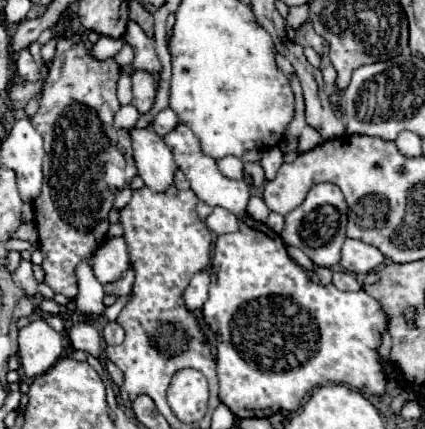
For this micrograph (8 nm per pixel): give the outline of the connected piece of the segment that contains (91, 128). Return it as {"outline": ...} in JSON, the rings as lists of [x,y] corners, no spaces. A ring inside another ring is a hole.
{"outline":[[[68,34],[58,42],[50,74],[42,88],[40,110],[32,118],[32,126],[44,138],[46,148],[44,186],[34,202],[34,224],[44,256],[44,282],[68,300],[74,300],[78,294],[76,266],[84,258],[94,256],[106,242],[108,214],[114,198],[136,176],[130,130],[114,128],[114,114],[120,110],[116,98],[118,78],[120,66],[112,58],[96,62],[80,36]],[[120,150],[124,150],[124,156]]]}

